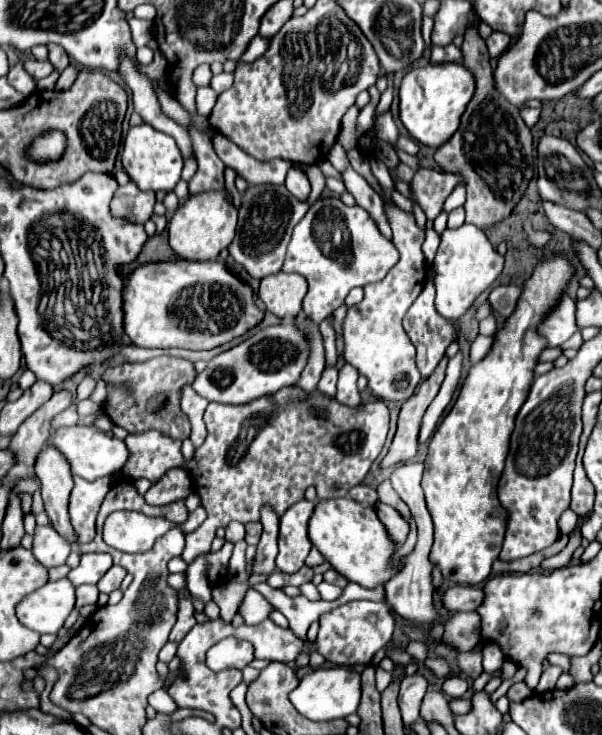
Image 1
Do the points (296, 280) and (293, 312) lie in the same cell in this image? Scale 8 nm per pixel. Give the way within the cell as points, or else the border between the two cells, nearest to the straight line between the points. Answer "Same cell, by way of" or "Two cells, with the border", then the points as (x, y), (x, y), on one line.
Same cell, by way of (294, 296)

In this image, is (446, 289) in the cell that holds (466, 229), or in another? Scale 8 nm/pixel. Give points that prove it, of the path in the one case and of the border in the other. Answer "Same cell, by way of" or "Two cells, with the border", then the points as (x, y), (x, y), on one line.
Same cell, by way of (466, 260)

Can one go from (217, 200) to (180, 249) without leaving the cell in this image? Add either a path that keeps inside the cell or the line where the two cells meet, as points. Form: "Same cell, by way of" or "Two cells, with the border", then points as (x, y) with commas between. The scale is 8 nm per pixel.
Same cell, by way of (195, 224)

